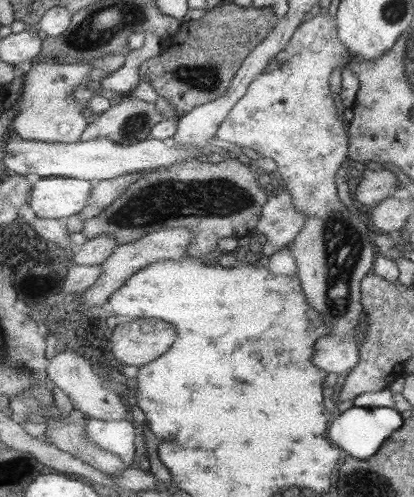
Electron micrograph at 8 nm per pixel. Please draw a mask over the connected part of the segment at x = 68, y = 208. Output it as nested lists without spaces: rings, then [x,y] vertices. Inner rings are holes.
[[[41,178],[32,190],[30,206],[40,217],[65,220],[88,207],[93,187],[90,180]]]

